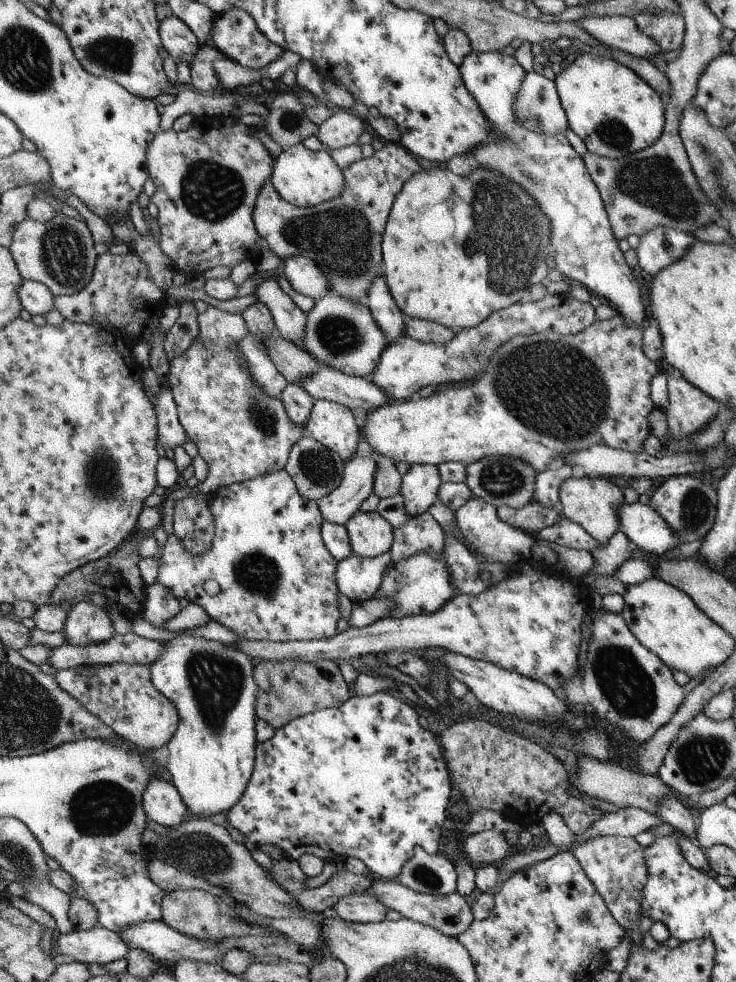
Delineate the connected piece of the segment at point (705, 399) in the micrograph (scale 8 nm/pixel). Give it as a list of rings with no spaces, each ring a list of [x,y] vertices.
[[[667,371],[669,438],[688,436],[704,428],[720,410],[720,402],[693,385],[680,372]]]

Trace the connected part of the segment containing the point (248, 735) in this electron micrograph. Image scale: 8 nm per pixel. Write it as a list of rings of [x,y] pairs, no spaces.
[[[180,635],[177,639],[162,642],[163,653],[149,666],[151,682],[156,690],[176,704],[181,718],[176,735],[167,742],[166,772],[190,814],[226,814],[240,802],[254,774],[255,749],[258,748],[258,735],[255,731],[258,683],[255,681],[255,674],[252,674],[255,668],[246,653],[221,642],[207,641],[192,635]]]

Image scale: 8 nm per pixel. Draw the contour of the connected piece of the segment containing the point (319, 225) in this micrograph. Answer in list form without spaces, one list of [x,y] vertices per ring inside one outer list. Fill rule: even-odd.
[[[385,141],[382,149],[374,151],[374,154],[370,156],[370,158],[362,157],[360,160],[353,162],[347,169],[344,169],[344,176],[347,180],[347,184],[345,185],[343,193],[339,197],[313,207],[297,207],[296,205],[293,205],[284,197],[281,197],[279,191],[277,191],[272,182],[268,180],[262,188],[262,192],[259,193],[258,200],[255,202],[256,230],[259,231],[260,236],[268,242],[268,248],[270,248],[276,256],[287,258],[288,256],[303,255],[304,257],[314,259],[323,270],[323,273],[327,276],[332,294],[344,295],[346,298],[352,299],[353,301],[359,301],[359,298],[364,294],[367,294],[367,290],[374,285],[375,278],[378,277],[378,274],[380,274],[380,272],[378,272],[378,264],[381,264],[382,269],[382,263],[380,260],[382,260],[383,248],[380,248],[380,244],[383,244],[382,234],[386,232],[387,221],[390,220],[390,214],[392,208],[394,208],[395,198],[398,196],[400,189],[403,188],[404,184],[408,182],[409,178],[414,177],[415,174],[418,173],[425,165],[426,164],[423,163],[420,158],[417,158],[411,152],[407,151],[401,144]]]

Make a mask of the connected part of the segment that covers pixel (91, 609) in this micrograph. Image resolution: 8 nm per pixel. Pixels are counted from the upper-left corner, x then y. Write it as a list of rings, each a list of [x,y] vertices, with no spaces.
[[[88,601],[72,606],[63,632],[67,643],[77,647],[100,645],[116,634],[106,610]]]

